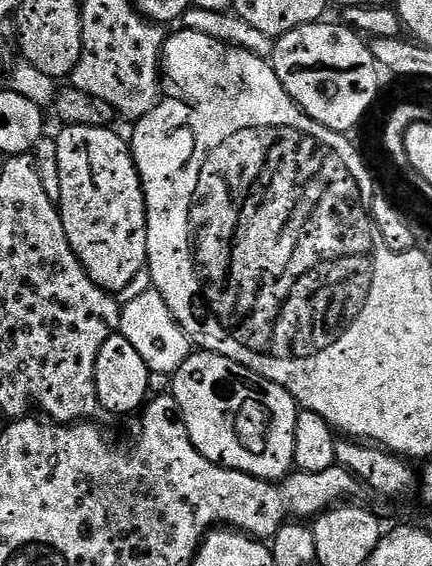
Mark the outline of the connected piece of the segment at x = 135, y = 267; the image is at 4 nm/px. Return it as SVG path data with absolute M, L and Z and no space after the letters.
M67 127L60 128L61 135L56 136L57 152L59 153L59 178L60 178L60 194L59 210L61 212L61 220L63 221L63 229L67 233L67 241L71 241L71 249L75 249L75 253L79 257L79 261L83 265L83 269L91 277L91 281L95 281L95 285L99 285L103 290L110 293L121 293L124 287L129 287L137 279L137 274L144 272L147 267L149 254L147 253L147 213L145 212L145 194L141 188L141 178L137 172L137 166L133 160L133 153L130 144L121 135L116 135L113 129L109 127Z

